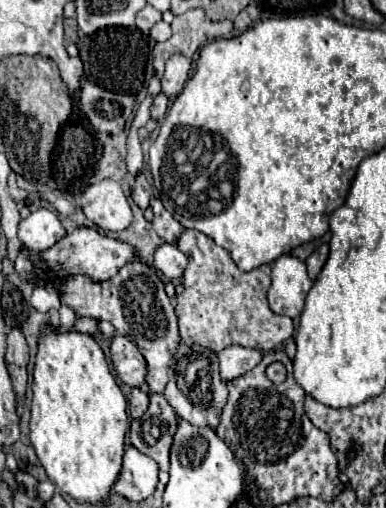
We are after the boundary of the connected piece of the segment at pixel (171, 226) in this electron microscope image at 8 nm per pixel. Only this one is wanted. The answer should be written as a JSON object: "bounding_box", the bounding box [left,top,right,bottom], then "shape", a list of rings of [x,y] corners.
{"bounding_box":[151,199,183,245],"shape":[[[153,199],[151,203],[153,211],[155,211],[155,219],[153,219],[153,229],[157,231],[157,235],[165,241],[165,243],[171,243],[175,245],[177,239],[181,237],[183,233],[183,227],[181,223],[163,207],[163,203],[159,199]]]}

